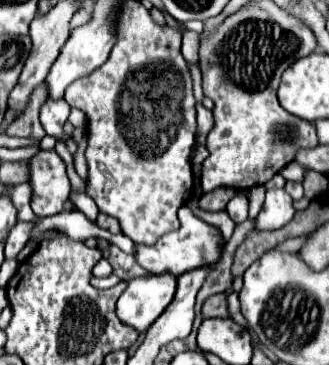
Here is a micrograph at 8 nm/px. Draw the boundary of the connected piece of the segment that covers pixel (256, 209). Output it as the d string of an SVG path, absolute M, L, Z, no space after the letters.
M262 185L260 187L252 187L250 189L250 213L248 213L250 219L254 219L260 213L262 203L264 203L264 187Z

